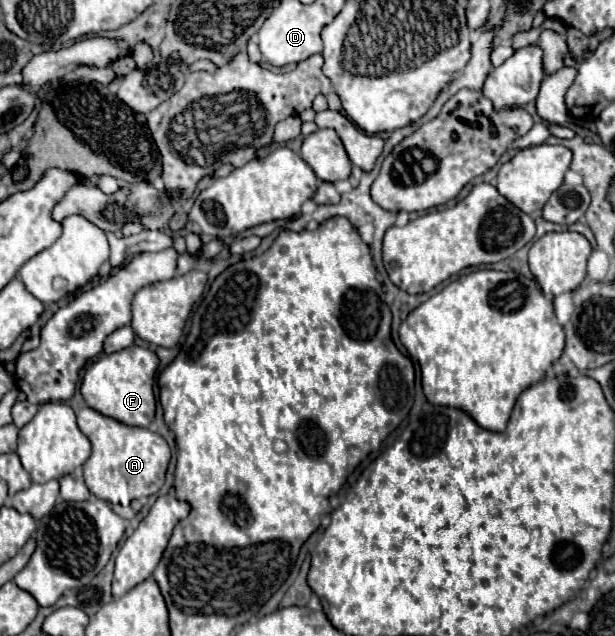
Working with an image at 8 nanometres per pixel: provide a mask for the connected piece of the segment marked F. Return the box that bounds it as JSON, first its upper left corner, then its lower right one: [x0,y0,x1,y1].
[81,344,159,428]

